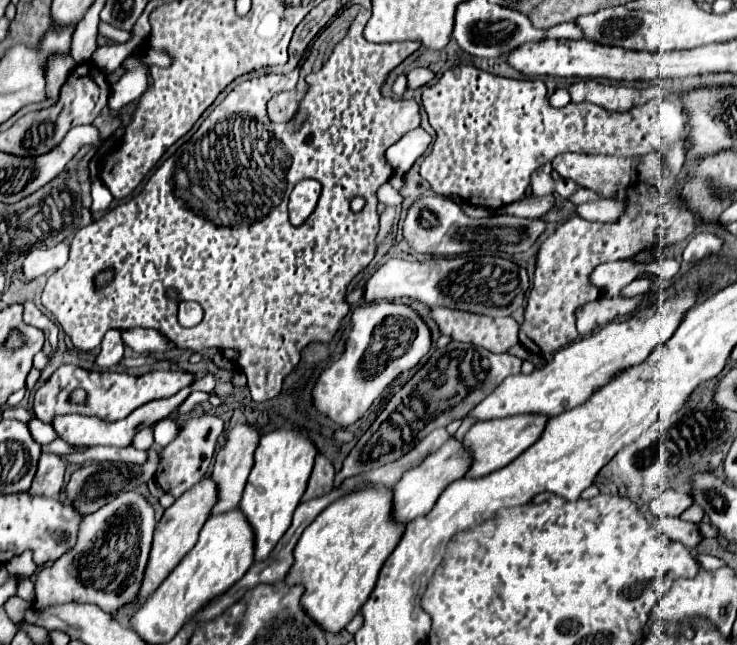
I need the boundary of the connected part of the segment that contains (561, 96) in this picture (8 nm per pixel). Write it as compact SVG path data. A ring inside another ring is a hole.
M566 88L556 90L556 92L550 96L550 106L554 106L554 108L562 108L562 106L566 106L566 104L570 104L570 94L568 94Z

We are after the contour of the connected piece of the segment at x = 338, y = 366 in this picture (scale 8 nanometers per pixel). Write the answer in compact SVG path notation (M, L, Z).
M362 304L352 312L350 322L344 354L320 374L314 388L314 406L340 426L354 424L394 378L412 370L428 354L432 344L430 328L420 314L406 304Z

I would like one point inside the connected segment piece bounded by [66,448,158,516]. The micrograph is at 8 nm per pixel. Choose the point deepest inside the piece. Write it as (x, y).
(92, 486)

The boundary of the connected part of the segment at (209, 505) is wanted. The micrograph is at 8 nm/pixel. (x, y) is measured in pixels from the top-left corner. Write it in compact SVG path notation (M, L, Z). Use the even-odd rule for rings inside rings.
M202 478L196 486L192 486L188 492L184 492L168 510L164 510L164 516L158 522L158 530L154 532L154 542L152 542L150 562L146 568L146 582L142 582L140 602L146 600L162 584L162 580L168 576L168 572L172 572L176 568L176 564L182 560L182 556L186 556L190 552L190 548L194 548L194 544L198 540L198 532L204 526L204 522L210 518L216 500L218 500L216 482L212 478Z

